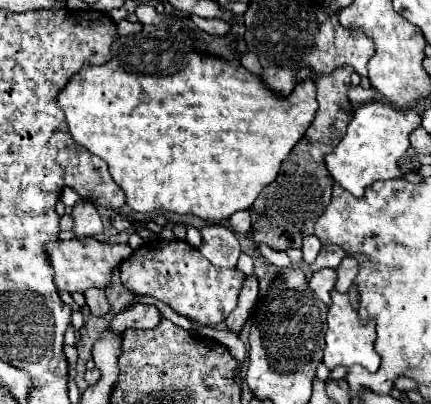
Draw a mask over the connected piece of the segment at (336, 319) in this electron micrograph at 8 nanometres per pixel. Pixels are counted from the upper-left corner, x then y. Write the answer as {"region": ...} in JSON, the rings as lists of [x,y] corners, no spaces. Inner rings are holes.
{"region":[[[338,290],[330,292],[332,296],[332,306],[328,312],[328,330],[326,330],[326,348],[324,348],[324,364],[328,370],[334,370],[338,366],[350,368],[354,364],[360,364],[368,368],[370,372],[376,372],[380,366],[380,356],[374,350],[374,326],[372,324],[360,324],[358,312],[352,310],[348,294],[340,294]]]}

